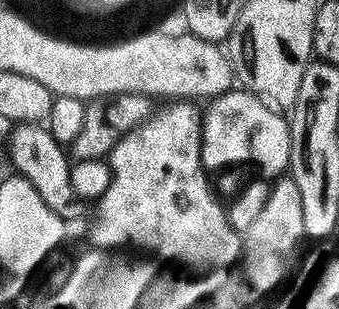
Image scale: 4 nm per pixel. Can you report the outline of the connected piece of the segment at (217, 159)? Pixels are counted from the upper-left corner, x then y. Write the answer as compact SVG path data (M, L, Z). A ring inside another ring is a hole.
M231 91L213 98L201 114L202 121L202 167L207 171L222 169L225 165L255 165L261 176L277 179L287 172L290 150L290 126L279 110L265 105L259 97L245 91Z

